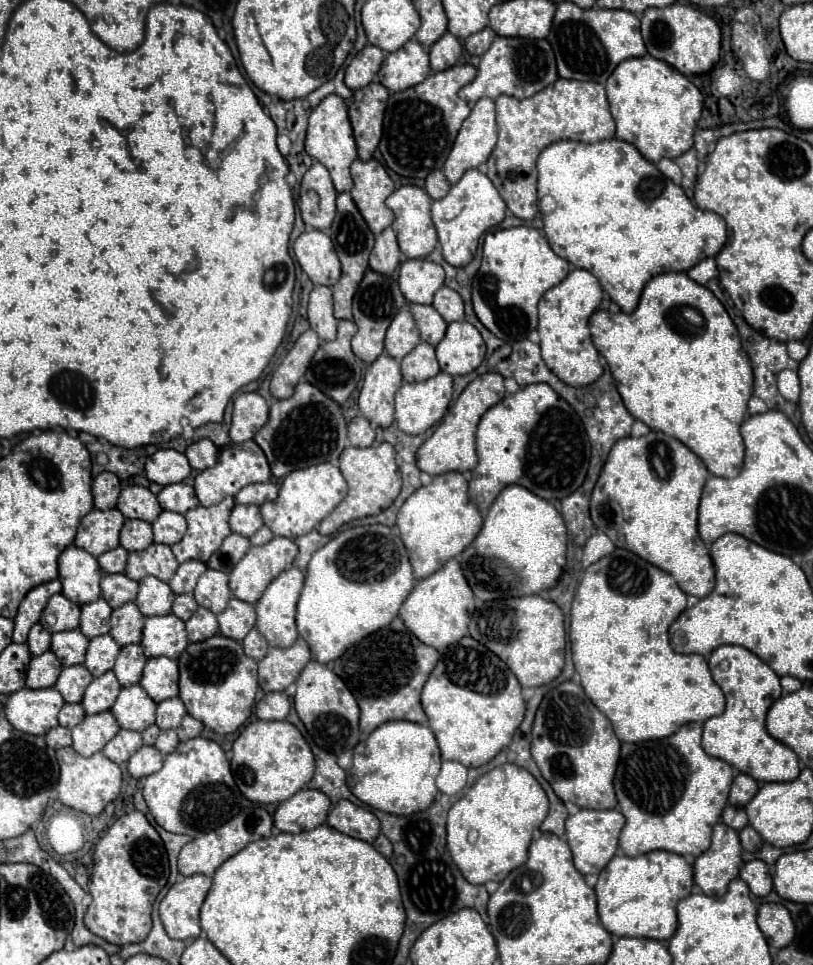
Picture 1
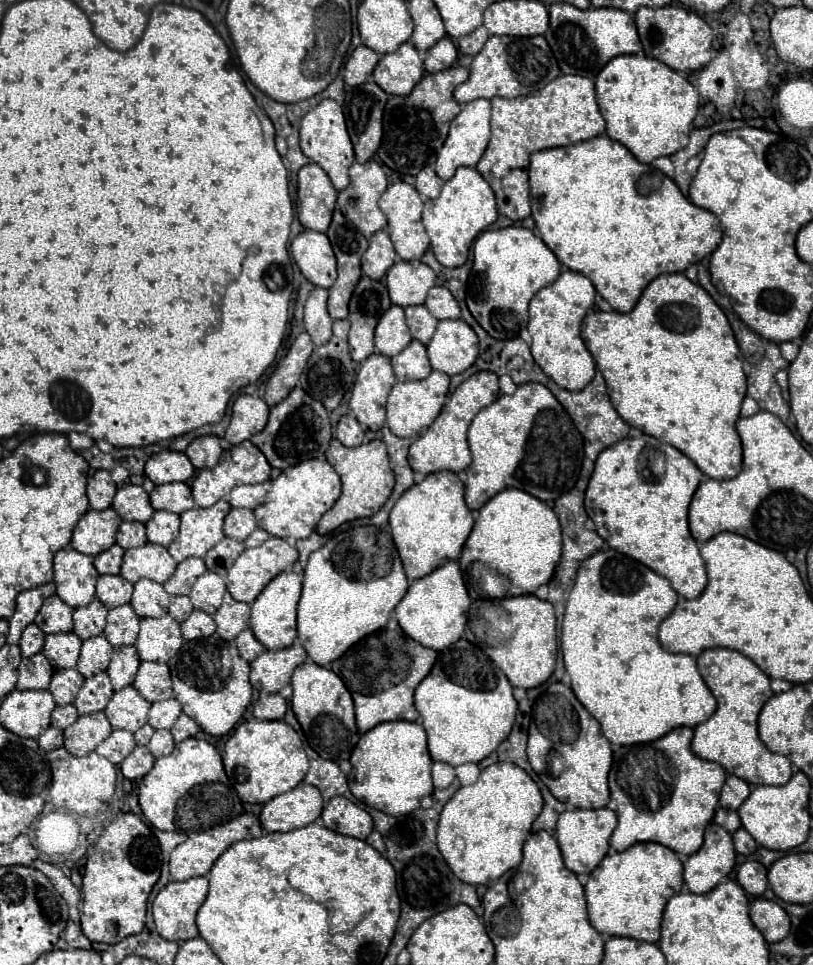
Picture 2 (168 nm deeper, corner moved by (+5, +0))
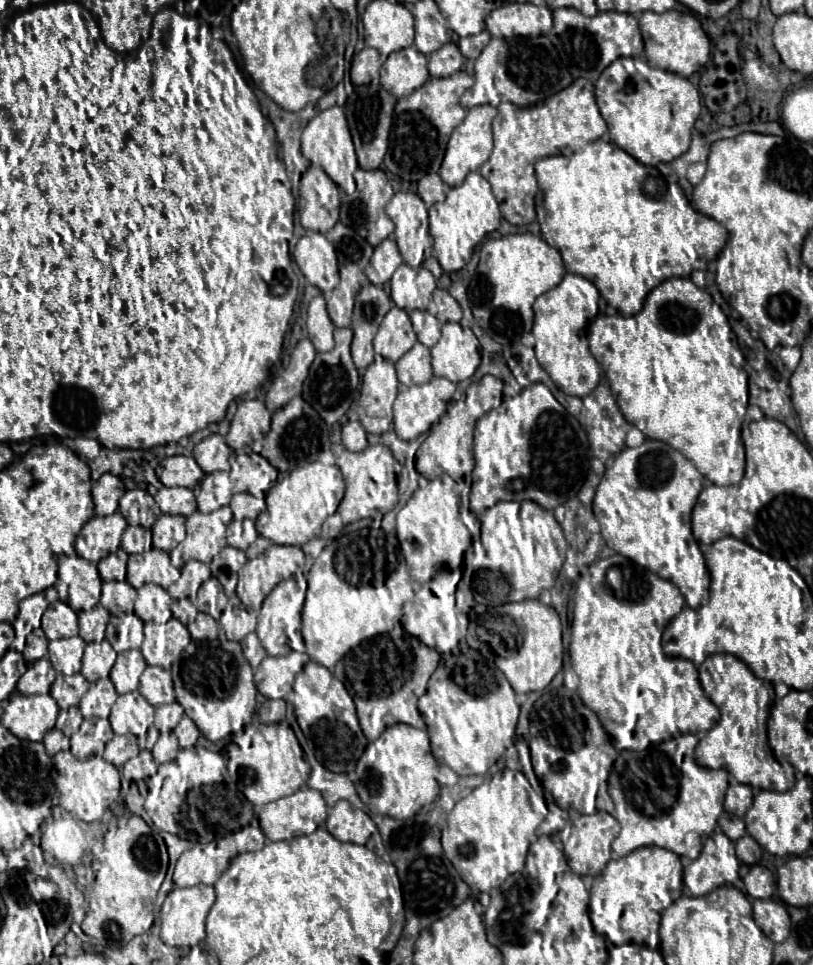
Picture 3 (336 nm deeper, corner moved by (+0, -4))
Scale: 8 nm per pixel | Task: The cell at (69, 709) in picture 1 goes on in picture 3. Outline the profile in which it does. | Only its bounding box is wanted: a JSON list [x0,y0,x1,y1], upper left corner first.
[56,707,82,737]

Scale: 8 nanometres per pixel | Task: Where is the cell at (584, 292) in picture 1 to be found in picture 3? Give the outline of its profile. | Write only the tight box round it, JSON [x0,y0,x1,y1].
[532,273,600,397]

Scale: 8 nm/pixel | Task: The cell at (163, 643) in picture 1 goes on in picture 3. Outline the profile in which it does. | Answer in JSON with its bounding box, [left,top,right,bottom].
[142,619,192,669]

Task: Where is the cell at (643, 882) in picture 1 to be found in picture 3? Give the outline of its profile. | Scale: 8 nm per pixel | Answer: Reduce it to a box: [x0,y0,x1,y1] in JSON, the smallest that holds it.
[589,847,683,949]

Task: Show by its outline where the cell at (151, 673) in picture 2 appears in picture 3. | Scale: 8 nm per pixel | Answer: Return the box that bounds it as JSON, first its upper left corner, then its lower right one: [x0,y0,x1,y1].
[138,667,174,705]

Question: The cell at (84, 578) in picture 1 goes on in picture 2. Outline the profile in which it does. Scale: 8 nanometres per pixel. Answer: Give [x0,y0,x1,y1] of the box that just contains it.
[55,547,99,607]

